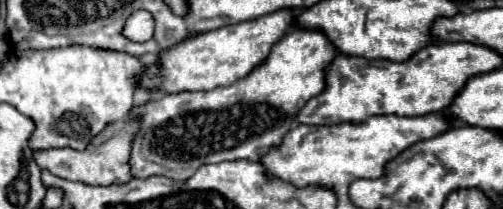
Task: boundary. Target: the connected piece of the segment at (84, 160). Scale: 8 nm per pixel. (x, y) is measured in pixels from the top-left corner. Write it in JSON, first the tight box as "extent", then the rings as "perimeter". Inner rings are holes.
{"extent":[33,120,139,186],"perimeter":[[[127,120],[123,130],[119,130],[113,138],[103,142],[101,146],[88,144],[85,150],[73,150],[73,148],[49,148],[49,150],[33,150],[33,158],[41,170],[49,170],[51,174],[83,182],[89,186],[111,186],[111,184],[127,184],[131,180],[129,172],[129,152],[131,152],[131,140],[135,136],[135,130],[139,130],[139,120]]]}

